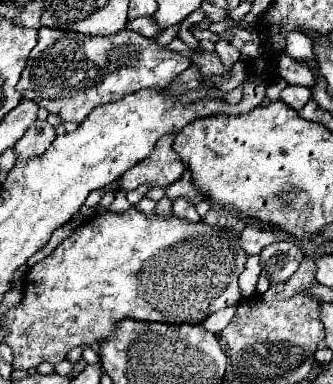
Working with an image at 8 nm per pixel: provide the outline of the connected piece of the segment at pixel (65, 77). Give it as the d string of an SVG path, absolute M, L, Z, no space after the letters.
M48 27L38 29L38 45L32 49L26 69L22 71L18 91L24 99L34 101L36 105L44 107L48 113L58 115L64 123L74 121L82 123L90 111L98 105L120 101L124 95L136 93L140 89L158 89L162 91L168 87L182 71L190 67L190 61L180 53L168 51L166 47L158 45L154 39L148 39L136 31L122 29L116 35L84 35L76 31L56 31Z

